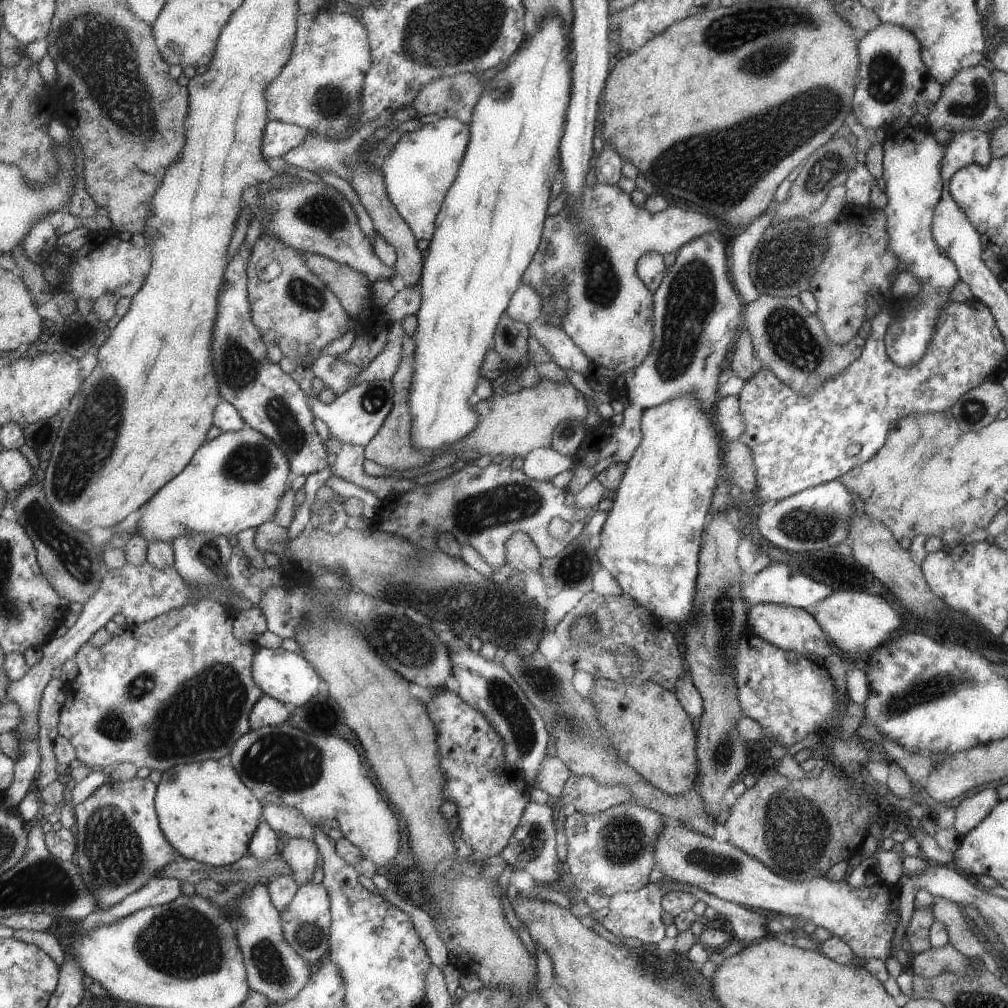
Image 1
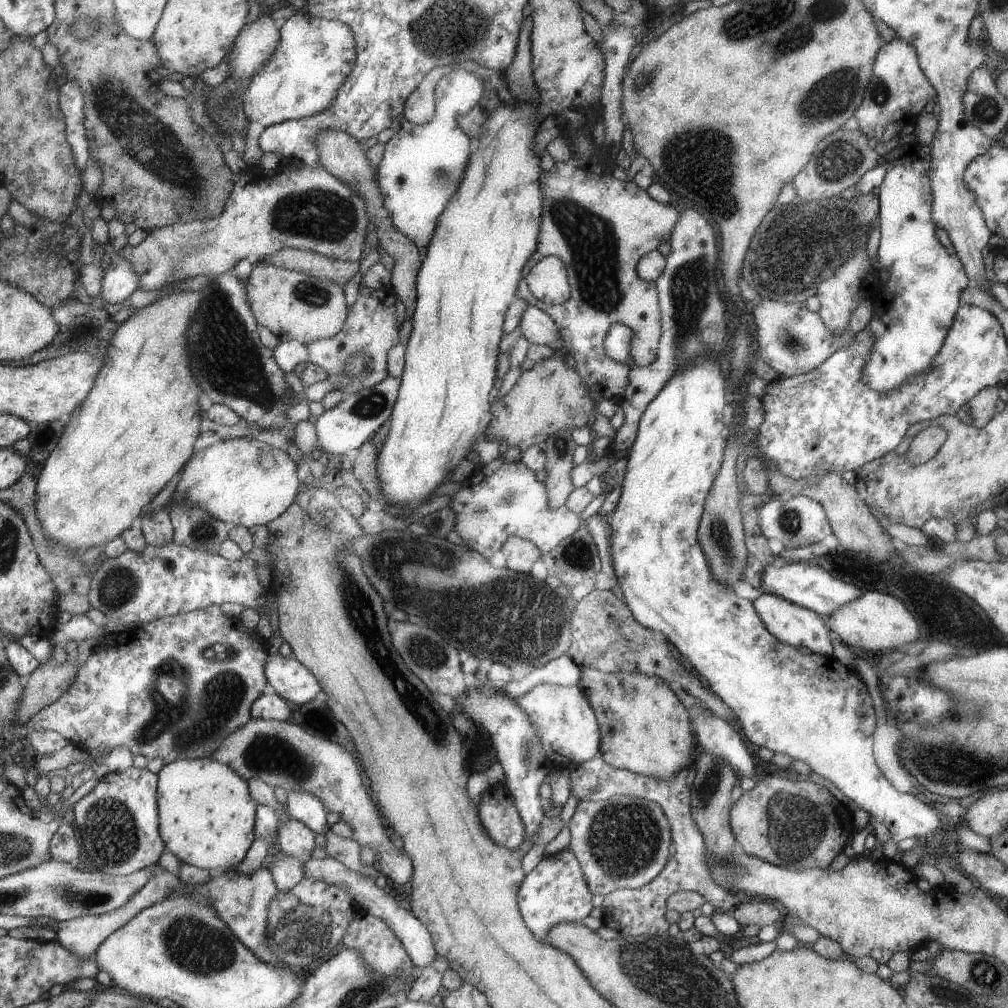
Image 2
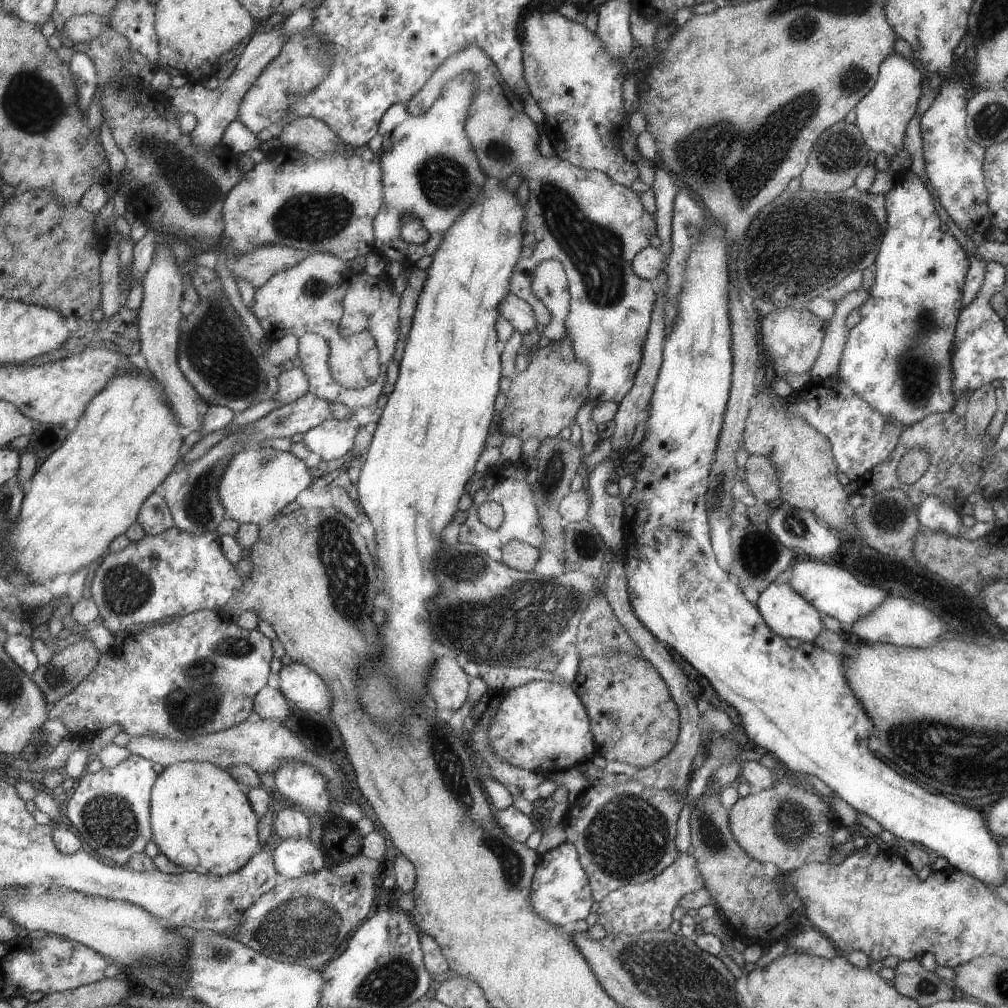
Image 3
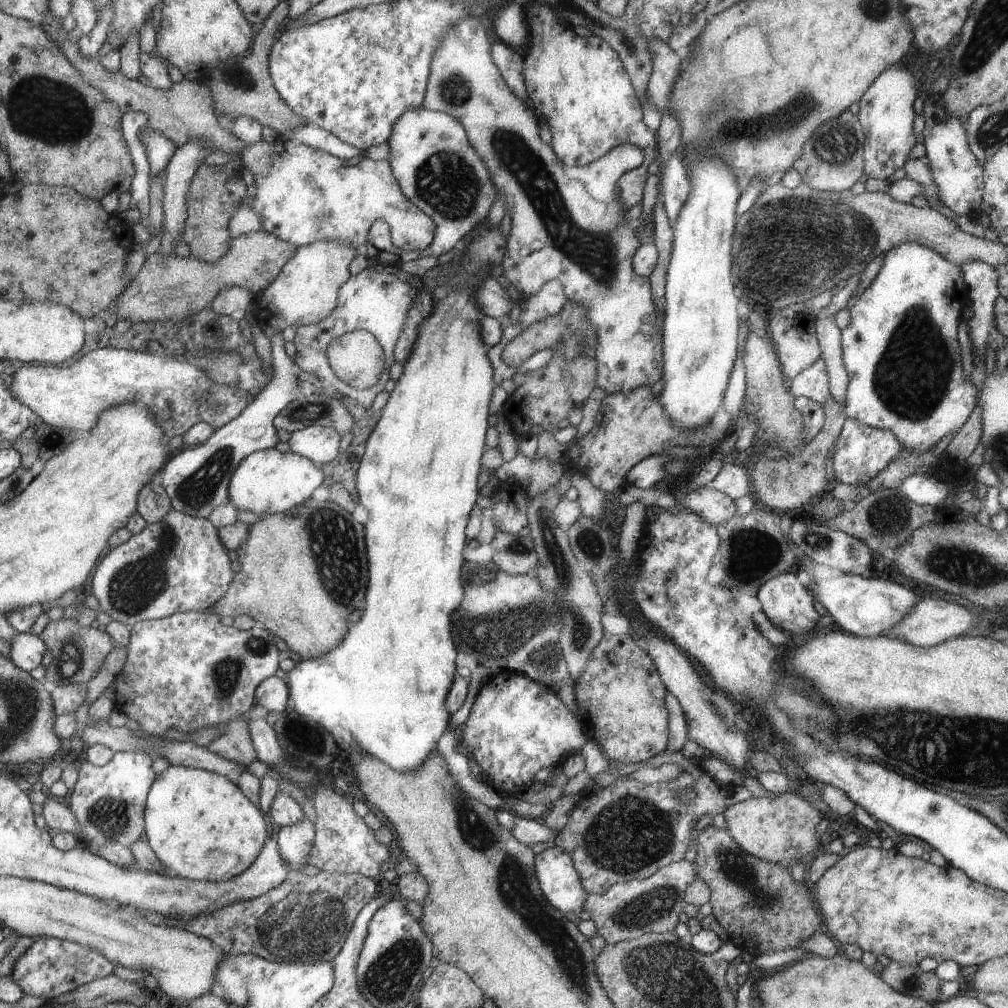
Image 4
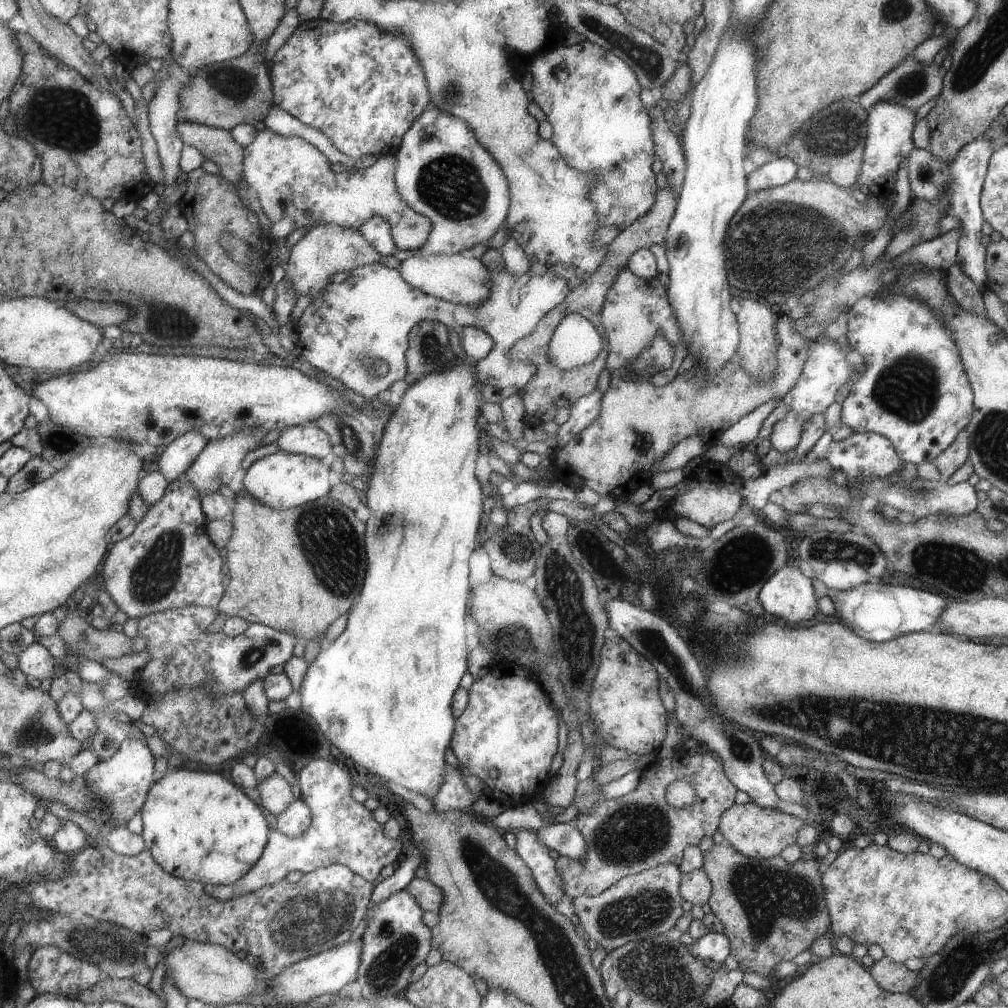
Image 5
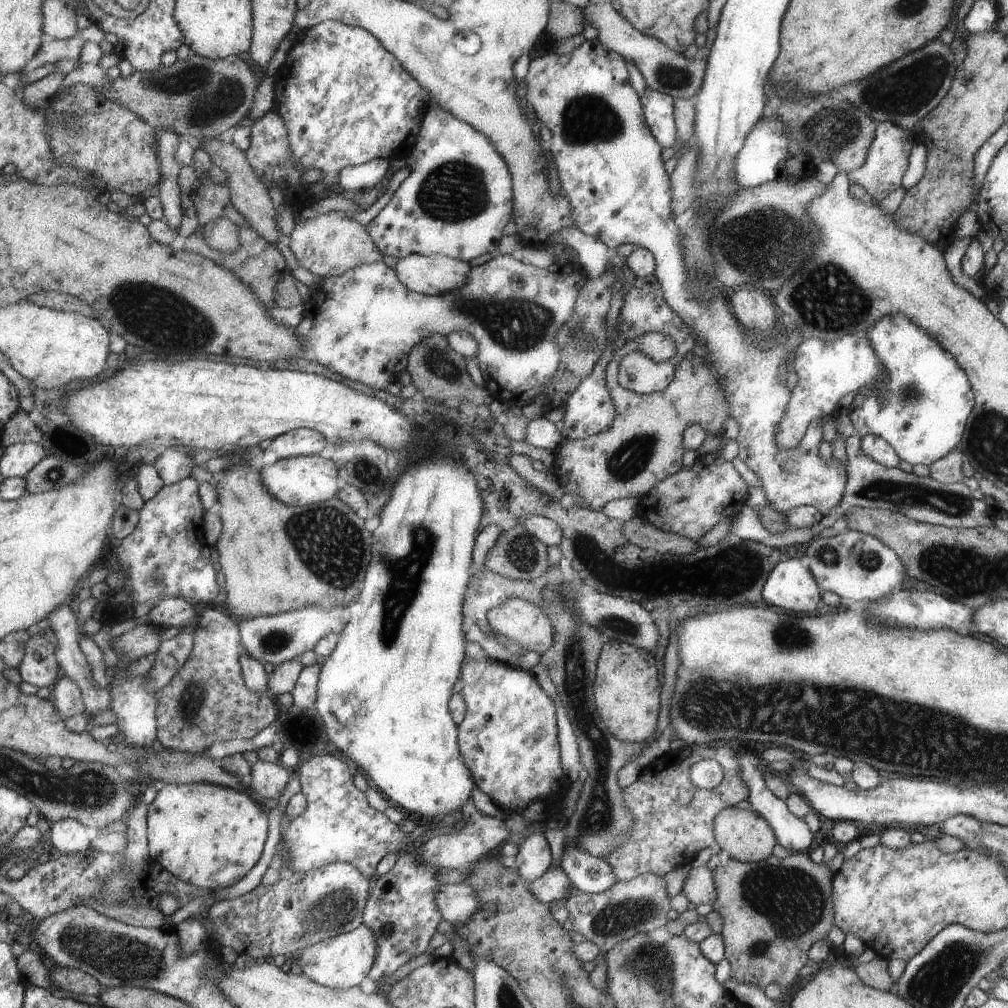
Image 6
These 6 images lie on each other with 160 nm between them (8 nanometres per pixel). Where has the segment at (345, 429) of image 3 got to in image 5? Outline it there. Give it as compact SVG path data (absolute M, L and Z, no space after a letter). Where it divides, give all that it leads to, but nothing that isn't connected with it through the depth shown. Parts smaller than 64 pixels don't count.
M314 424L294 425L277 439L279 448L290 453L301 453L318 459L334 452L331 435Z

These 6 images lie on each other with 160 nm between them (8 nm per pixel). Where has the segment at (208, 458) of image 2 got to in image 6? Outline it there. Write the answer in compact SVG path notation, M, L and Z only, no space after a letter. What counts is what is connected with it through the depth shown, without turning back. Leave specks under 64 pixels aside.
M299 455L275 461L272 465L267 465L260 470L264 480L264 485L268 491L279 500L292 507L307 507L310 504L320 504L336 496L339 492L339 467L332 458L325 459L320 455Z

